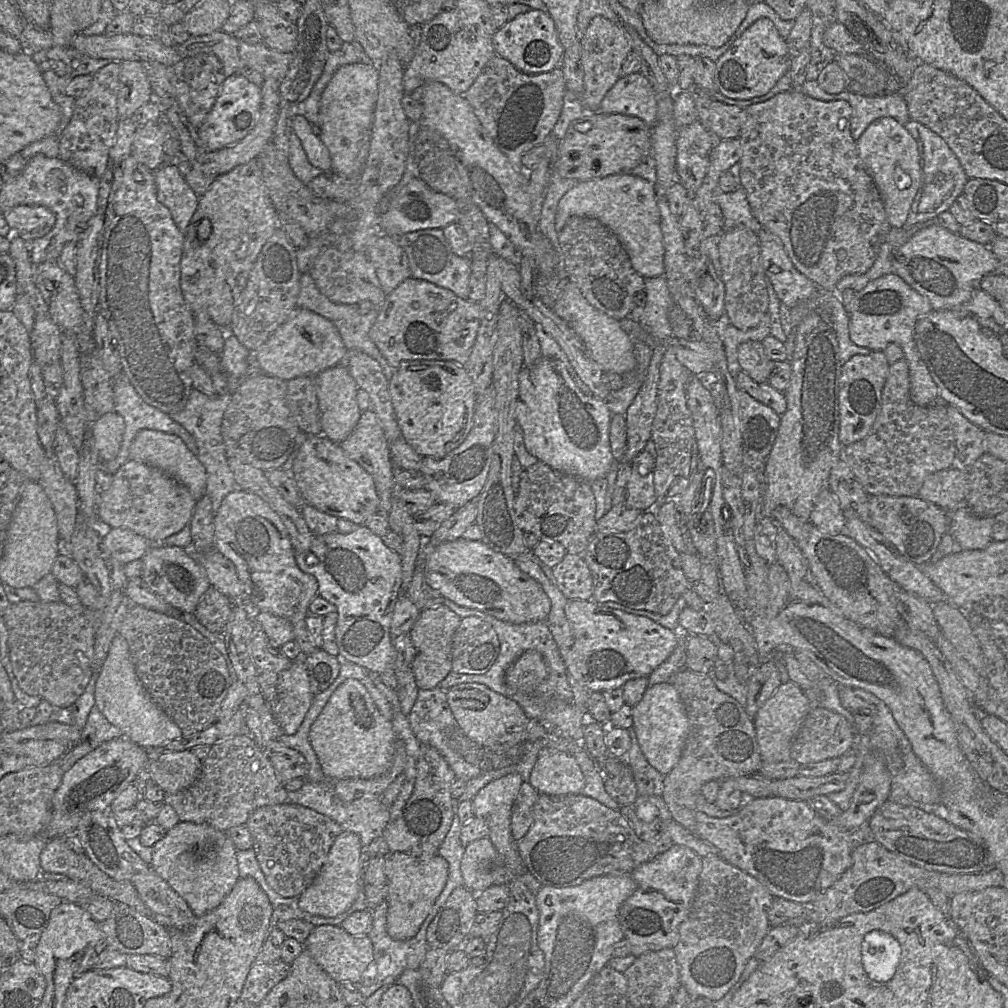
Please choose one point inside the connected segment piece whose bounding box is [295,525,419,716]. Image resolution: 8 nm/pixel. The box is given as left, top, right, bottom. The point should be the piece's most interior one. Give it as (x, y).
(356, 572)

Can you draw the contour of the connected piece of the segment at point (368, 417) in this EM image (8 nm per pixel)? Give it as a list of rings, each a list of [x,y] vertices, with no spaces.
[[[371,409],[362,411],[353,431],[339,445],[350,459],[357,462],[372,476],[380,500],[378,510],[388,515],[391,509],[391,495],[394,487],[393,464],[390,455],[390,443],[374,411]]]

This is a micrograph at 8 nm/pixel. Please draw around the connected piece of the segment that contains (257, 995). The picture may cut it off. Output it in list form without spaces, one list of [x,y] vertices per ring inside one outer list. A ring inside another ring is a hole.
[[[282,959],[267,963],[255,960],[246,978],[240,999],[259,1004],[290,972],[291,963]]]

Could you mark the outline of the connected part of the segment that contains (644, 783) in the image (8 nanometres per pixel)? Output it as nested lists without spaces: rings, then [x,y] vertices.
[[[633,726],[627,730],[632,744],[621,759],[632,769],[639,795],[662,797],[665,775],[657,771],[644,756]]]

